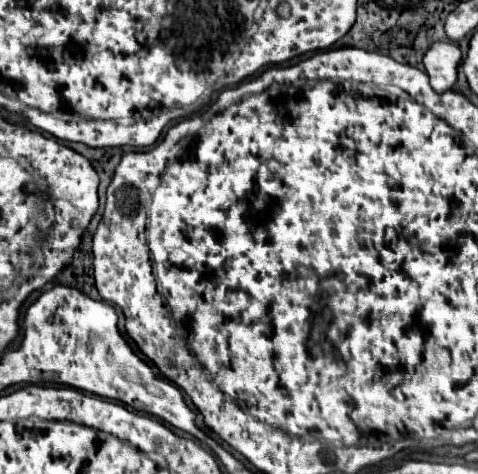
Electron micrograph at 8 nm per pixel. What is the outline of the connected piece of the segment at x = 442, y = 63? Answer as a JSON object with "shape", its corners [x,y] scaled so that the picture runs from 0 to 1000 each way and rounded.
{"shape":[[[906,89],[885,118],[885,139],[910,194],[935,194],[956,169],[964,105],[944,89]]]}

